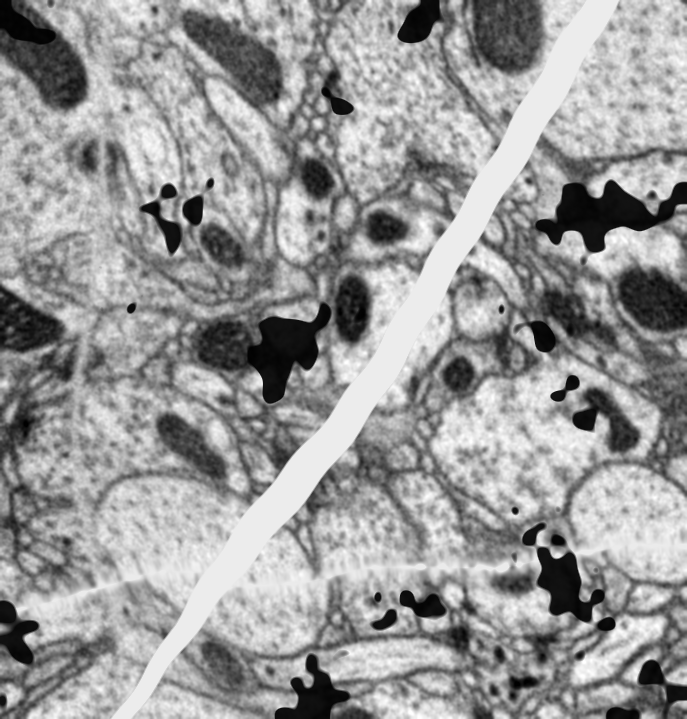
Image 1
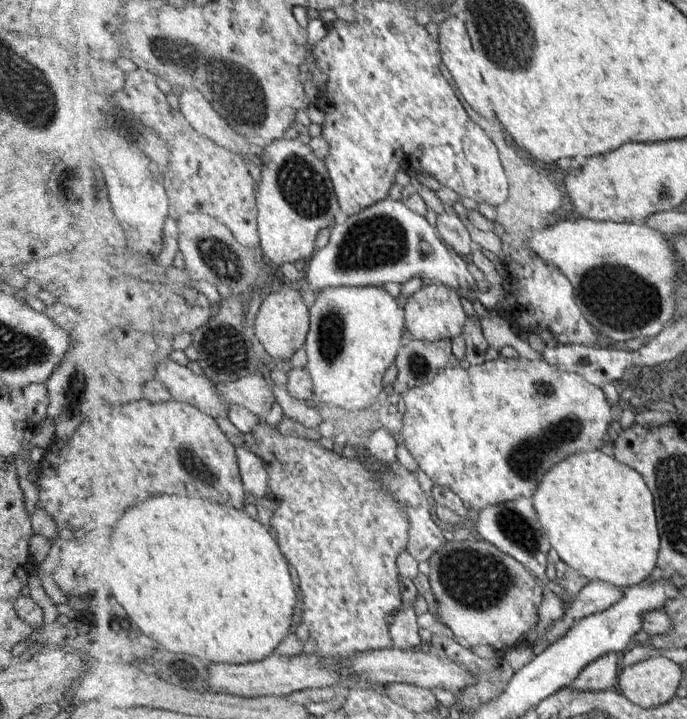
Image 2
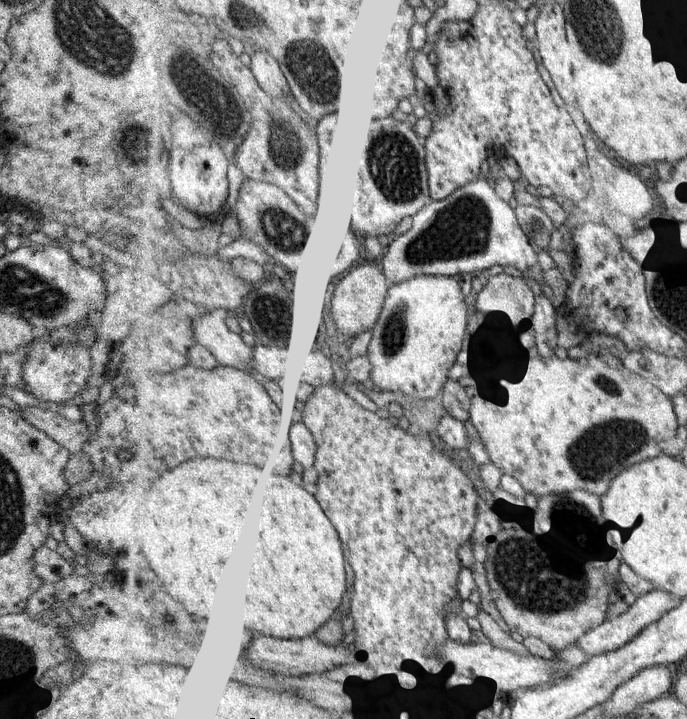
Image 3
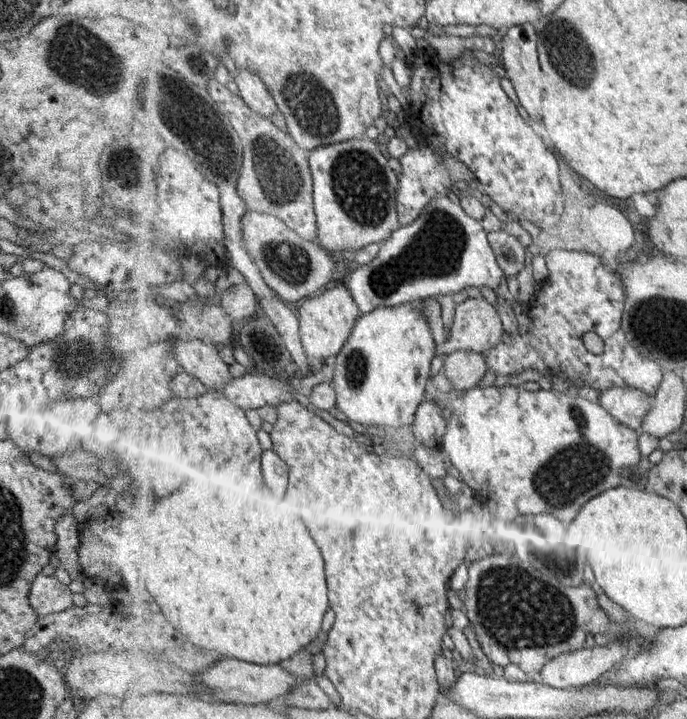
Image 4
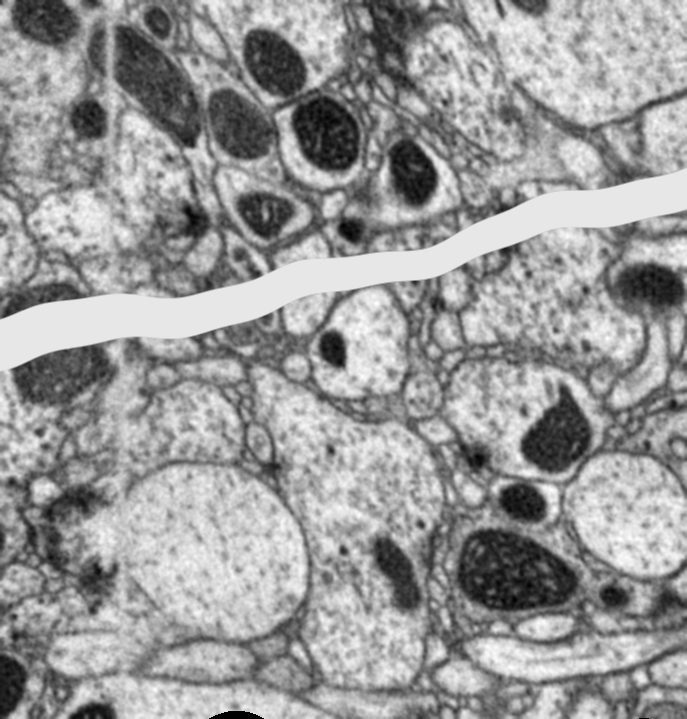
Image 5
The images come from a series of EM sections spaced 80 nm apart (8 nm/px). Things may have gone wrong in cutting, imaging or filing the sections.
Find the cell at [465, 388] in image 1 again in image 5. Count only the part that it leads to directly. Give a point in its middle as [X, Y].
[447, 329]

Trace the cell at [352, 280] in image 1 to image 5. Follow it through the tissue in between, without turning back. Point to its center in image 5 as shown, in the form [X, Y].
[362, 353]

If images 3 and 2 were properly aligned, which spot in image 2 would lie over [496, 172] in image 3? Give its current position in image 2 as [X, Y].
[407, 181]

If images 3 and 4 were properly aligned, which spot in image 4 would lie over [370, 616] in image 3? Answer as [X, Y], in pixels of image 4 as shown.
[351, 644]

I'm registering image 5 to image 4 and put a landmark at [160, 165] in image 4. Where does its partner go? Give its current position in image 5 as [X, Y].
[124, 122]

